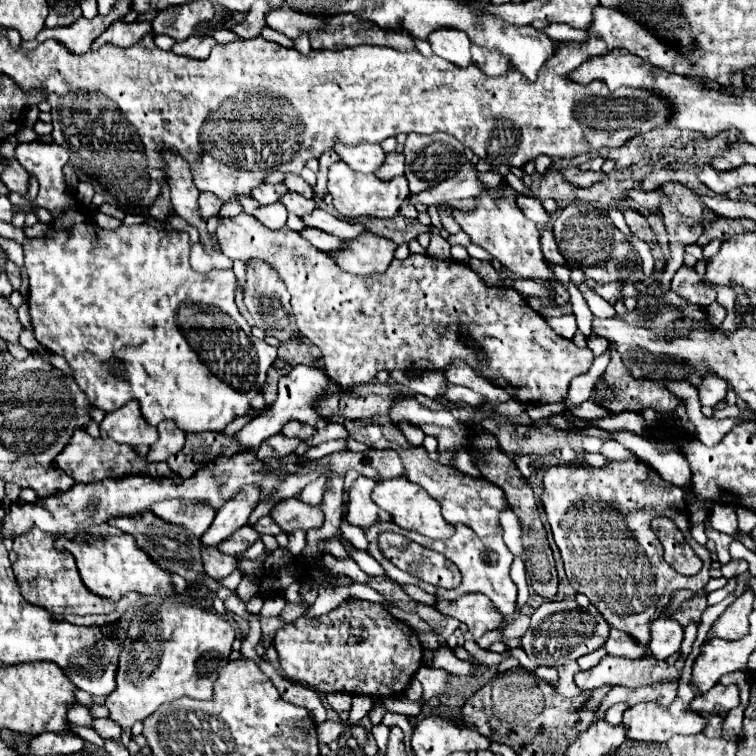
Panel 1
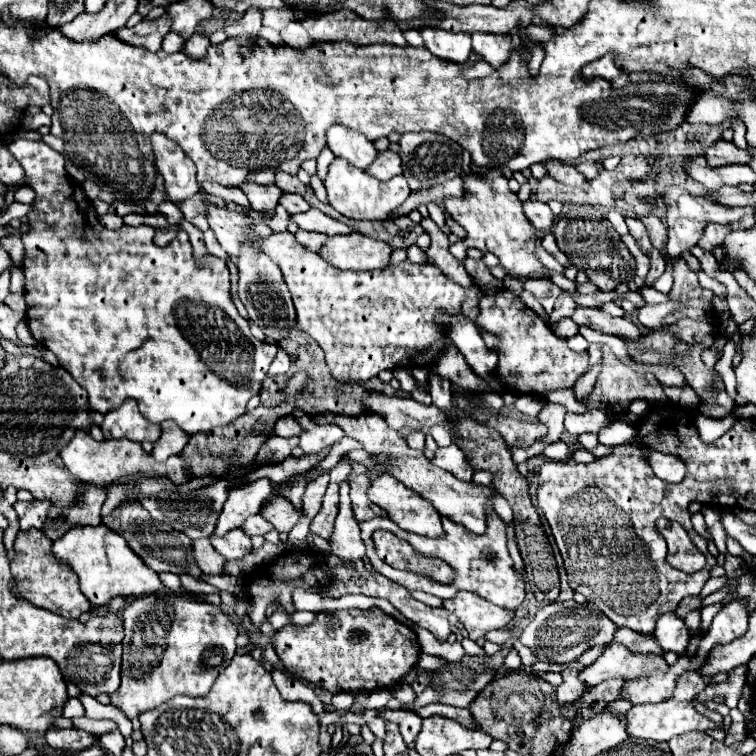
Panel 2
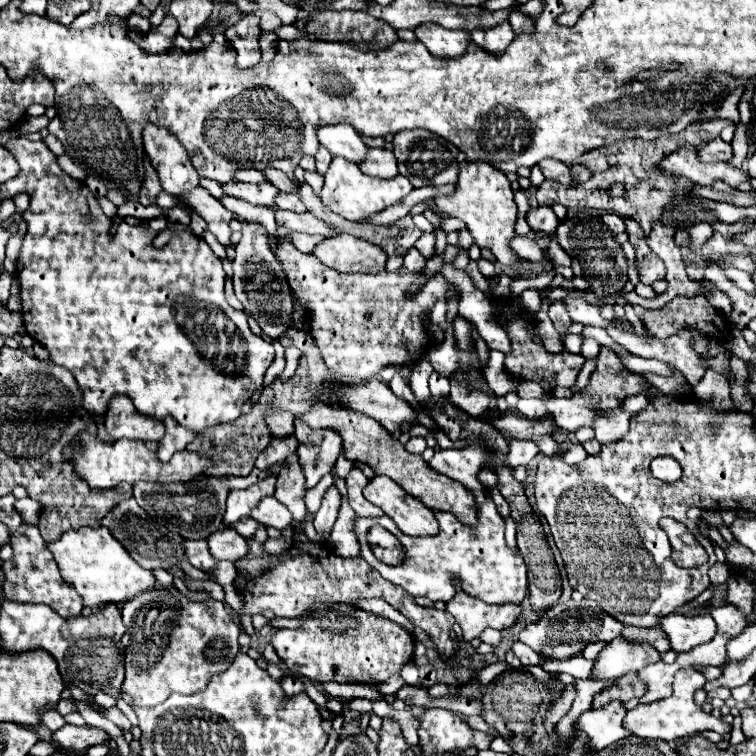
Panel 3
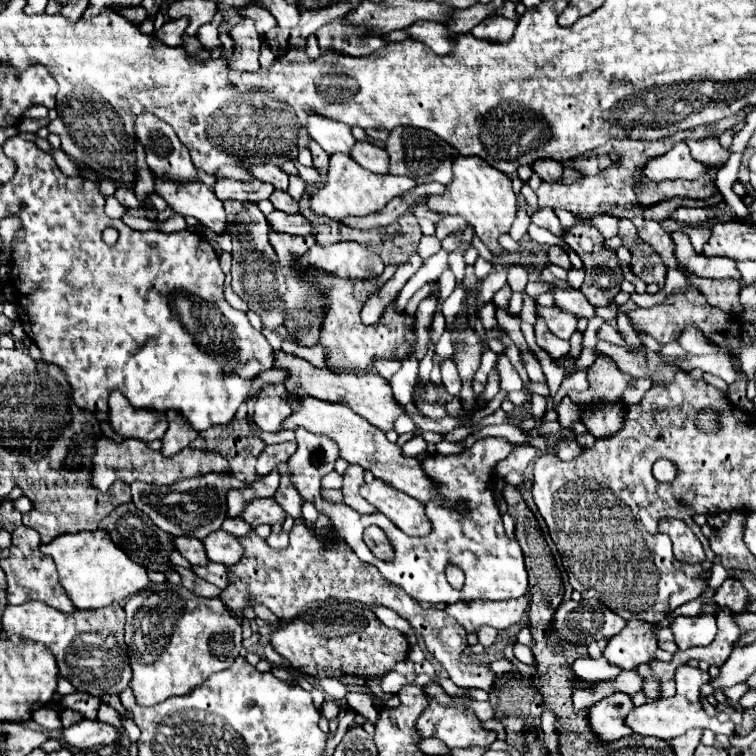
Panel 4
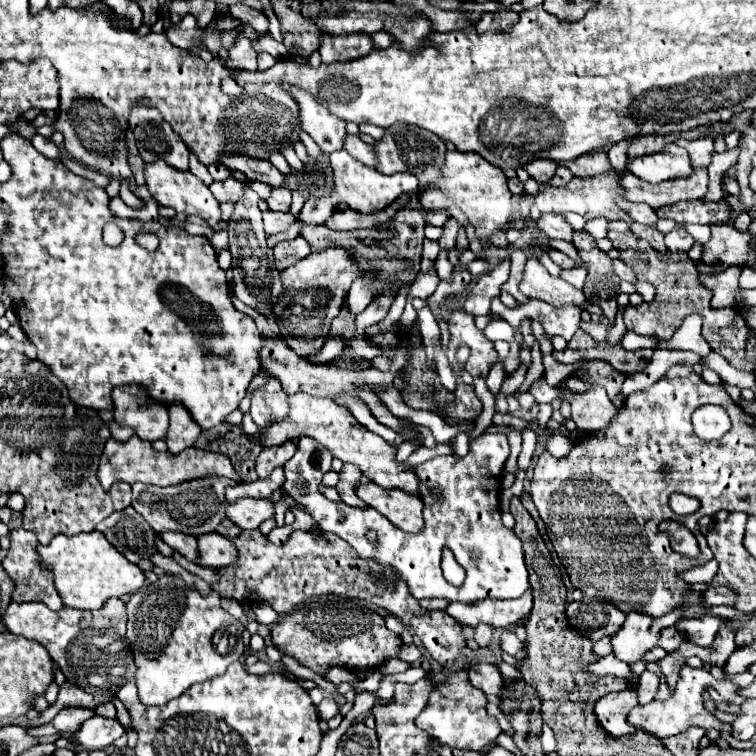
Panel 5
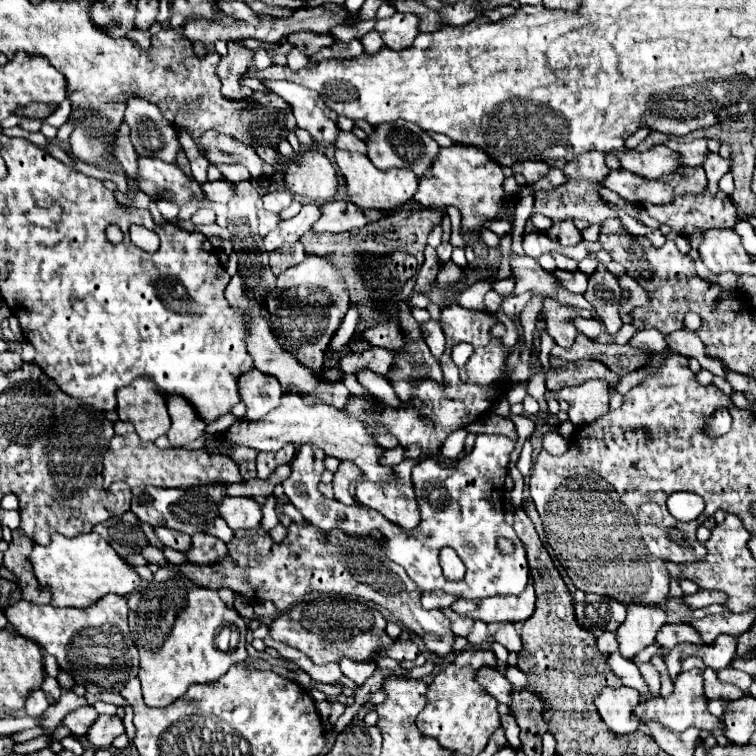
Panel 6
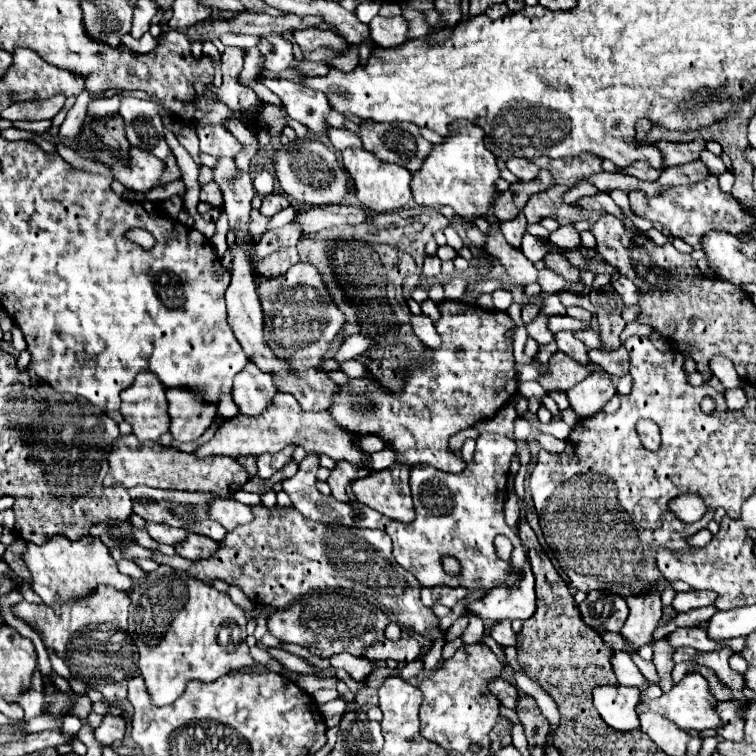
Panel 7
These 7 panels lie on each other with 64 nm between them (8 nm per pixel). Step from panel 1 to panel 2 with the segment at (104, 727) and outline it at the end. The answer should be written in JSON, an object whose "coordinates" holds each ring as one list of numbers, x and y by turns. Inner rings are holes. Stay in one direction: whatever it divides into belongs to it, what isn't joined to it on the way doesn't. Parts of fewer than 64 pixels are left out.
{"coordinates":[[84,716,84,718,74,718,72,722,74,722,76,728,86,730,86,732,92,732,92,734,98,734,98,736,118,730,118,726,116,726,114,720,92,720,92,718,86,718]]}

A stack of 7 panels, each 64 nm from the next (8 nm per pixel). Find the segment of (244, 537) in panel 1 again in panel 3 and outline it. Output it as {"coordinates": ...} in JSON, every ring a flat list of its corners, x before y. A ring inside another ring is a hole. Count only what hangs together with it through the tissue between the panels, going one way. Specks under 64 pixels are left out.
{"coordinates":[[234,528,218,530,208,540,212,556,218,560,240,560,248,556,248,540,240,536]]}

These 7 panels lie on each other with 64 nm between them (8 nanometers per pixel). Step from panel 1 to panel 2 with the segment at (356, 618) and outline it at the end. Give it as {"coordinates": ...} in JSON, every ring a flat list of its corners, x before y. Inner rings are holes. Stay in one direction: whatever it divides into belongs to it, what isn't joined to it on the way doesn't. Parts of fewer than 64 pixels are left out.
{"coordinates":[[380,608,322,612,308,626,284,626,272,638,284,670,332,694,354,690,392,690,414,670,420,656,416,632]]}

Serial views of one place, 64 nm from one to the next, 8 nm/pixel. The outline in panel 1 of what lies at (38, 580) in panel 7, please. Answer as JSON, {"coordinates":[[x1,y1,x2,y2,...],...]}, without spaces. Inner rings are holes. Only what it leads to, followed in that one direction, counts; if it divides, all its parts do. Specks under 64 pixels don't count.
{"coordinates":[[104,528,108,532,108,540,104,544,72,544,72,542,62,542,62,538,56,540,56,546,62,550,62,546,76,558,78,572,84,580,84,584,92,590,98,592,104,598,110,598,118,602,124,594,128,592,140,592,146,596,172,596,174,586,172,586,172,572,162,570,144,550,138,548,136,540,120,532,118,528]]}

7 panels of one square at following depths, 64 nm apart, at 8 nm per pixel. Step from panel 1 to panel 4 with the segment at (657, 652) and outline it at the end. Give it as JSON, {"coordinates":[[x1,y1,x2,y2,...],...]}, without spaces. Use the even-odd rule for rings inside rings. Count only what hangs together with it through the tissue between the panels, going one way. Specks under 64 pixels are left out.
{"coordinates":[[698,614,694,618,676,616,670,624,674,642,680,650,692,646,708,646,716,636,716,618,714,614]]}

